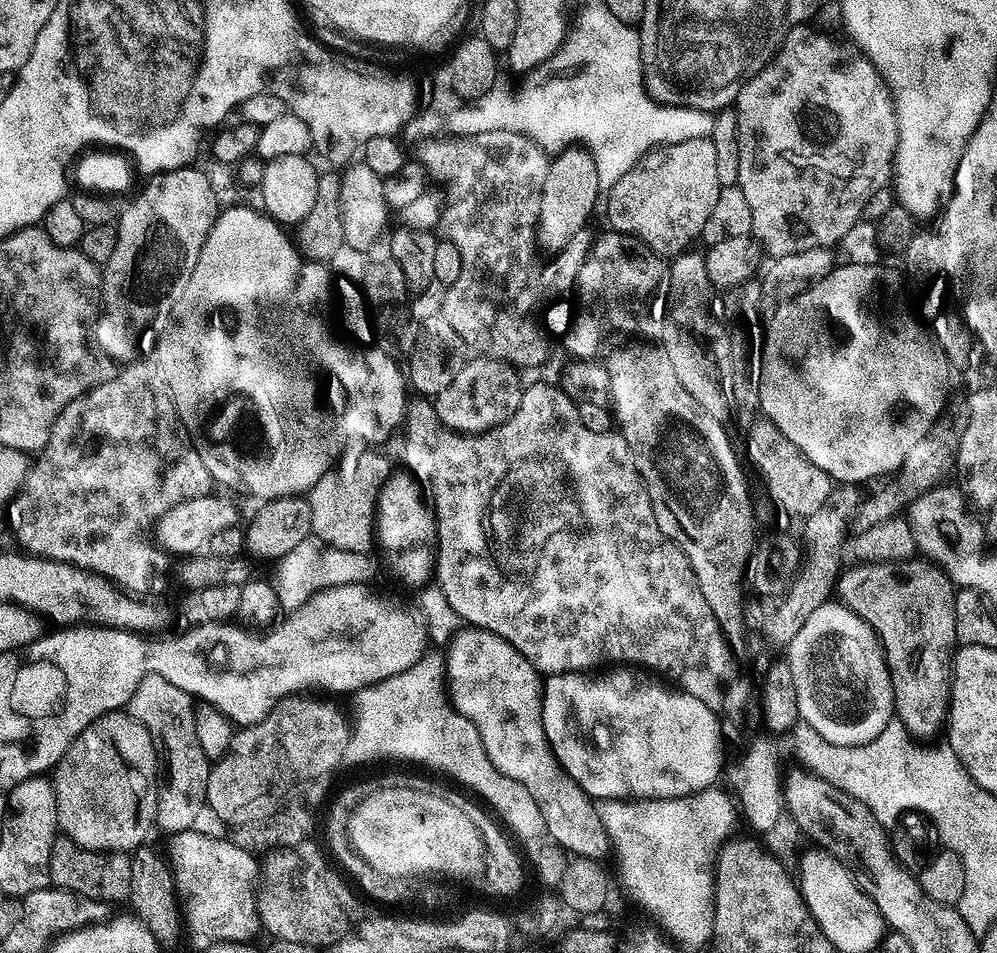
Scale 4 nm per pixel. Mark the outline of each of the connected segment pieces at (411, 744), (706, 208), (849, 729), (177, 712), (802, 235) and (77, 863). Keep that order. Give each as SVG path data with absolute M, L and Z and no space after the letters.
M433 650L425 651L423 658L418 662L414 662L414 666L410 666L410 670L402 670L402 674L394 674L394 678L386 678L382 682L372 684L368 688L361 688L359 692L355 693L354 700L356 700L356 720L354 716L354 723L350 728L350 735L348 737L348 749L344 751L344 760L347 763L360 764L363 760L376 760L379 756L393 756L396 760L413 760L416 764L429 764L432 768L437 768L440 772L445 772L448 776L453 776L460 784L465 784L472 792L477 792L502 819L508 823L508 828L520 840L536 840L539 836L545 835L544 819L538 810L536 801L530 798L530 790L526 790L526 786L522 786L518 782L514 782L514 778L506 778L506 774L502 774L494 766L494 762L490 762L490 758L486 754L486 750L482 746L482 738L478 738L478 730L474 726L474 722L470 718L466 718L461 712L456 710L452 705L451 699L446 687L446 660L443 655L440 656Z
M708 136L661 144L645 154L637 164L630 166L630 170L626 170L626 174L622 174L622 178L618 178L618 182L607 189L607 227L613 232L621 232L623 236L632 236L649 252L655 252L661 258L675 258L689 251L695 245L692 243L700 240L706 218L710 218L710 210L714 210L714 202L718 202L721 187L718 182L718 157L714 155L714 146Z
M832 600L817 608L786 647L799 719L832 745L862 745L885 729L894 714L892 683L880 643L864 620Z
M147 676L138 682L138 690L134 690L130 698L127 709L135 709L139 720L148 720L152 728L148 731L149 736L154 732L160 732L155 743L166 760L172 756L172 768L176 768L176 780L172 780L172 788L168 788L168 796L164 796L164 804L154 804L154 824L157 829L175 834L180 831L191 829L197 822L196 815L202 812L202 797L204 786L199 780L180 780L180 776L192 776L188 772L188 764L192 764L192 732L196 729L196 708L188 712L188 703L193 700L187 692L178 690L166 678L161 676Z
M815 26L791 28L779 50L772 55L762 71L740 85L734 107L736 110L736 141L738 142L738 178L742 194L746 194L746 202L750 206L752 219L752 235L760 241L763 251L769 252L769 257L775 258L786 254L802 254L802 250L815 248L832 248L839 245L840 239L854 226L858 218L863 217L864 207L873 197L876 190L889 186L894 176L896 151L899 148L898 118L896 107L892 101L892 91L878 74L874 65L866 59L863 52L851 42L836 40L835 35L821 32Z
M57 835L50 850L50 884L86 900L99 900L105 906L127 901L130 894L130 862L127 852L95 852L78 846L68 836Z

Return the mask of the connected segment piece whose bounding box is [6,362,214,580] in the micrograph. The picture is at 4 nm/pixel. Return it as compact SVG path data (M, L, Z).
M152 362L149 364L140 363L125 363L115 376L101 379L99 381L101 384L97 388L96 385L89 387L87 392L69 402L62 410L62 414L58 414L58 418L50 430L50 438L46 442L46 446L40 449L35 459L29 463L28 473L24 476L19 492L8 501L6 513L8 524L12 527L17 542L21 544L19 547L27 555L35 556L41 560L54 560L61 564L71 564L74 568L83 569L101 578L115 578L114 576L120 575L122 579L128 580L132 576L132 564L124 559L127 558L128 551L132 548L132 539L136 536L136 524L138 528L138 522L143 522L143 520L158 521L179 503L202 498L213 491L214 477L206 470L205 464L199 457L200 448L197 445L192 445L187 430L180 425L183 424L182 418L174 410L172 396L168 393L168 383L160 375L159 367Z

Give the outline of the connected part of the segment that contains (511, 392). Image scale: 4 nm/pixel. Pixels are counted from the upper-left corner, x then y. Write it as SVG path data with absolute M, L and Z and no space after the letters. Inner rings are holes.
M489 356L472 358L458 370L458 378L434 397L436 416L446 428L454 432L475 434L488 432L506 422L522 402L522 376L513 365ZM476 359L476 360L472 360Z

